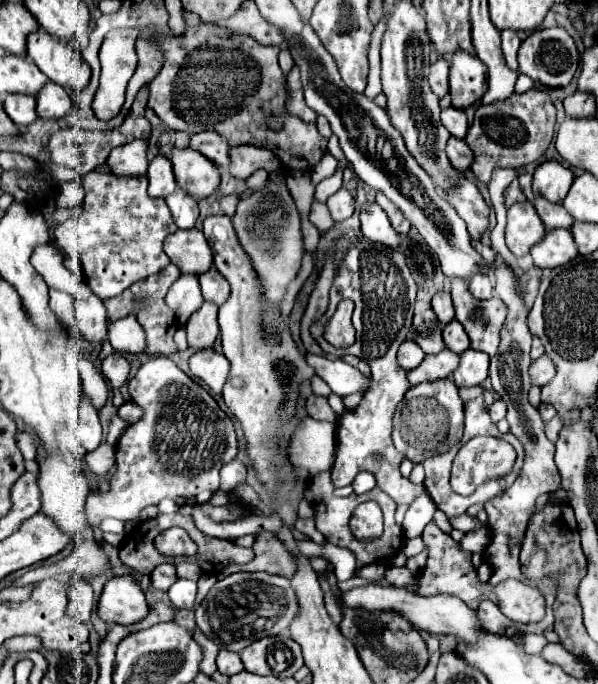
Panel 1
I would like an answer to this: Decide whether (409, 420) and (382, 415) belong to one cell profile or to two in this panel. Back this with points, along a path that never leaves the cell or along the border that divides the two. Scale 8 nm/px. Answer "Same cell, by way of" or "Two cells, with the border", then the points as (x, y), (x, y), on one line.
Two cells, with the border (405, 458), (404, 454), (401, 454), (396, 449), (392, 434), (395, 414), (398, 413), (398, 408), (404, 400), (404, 395), (411, 386)

